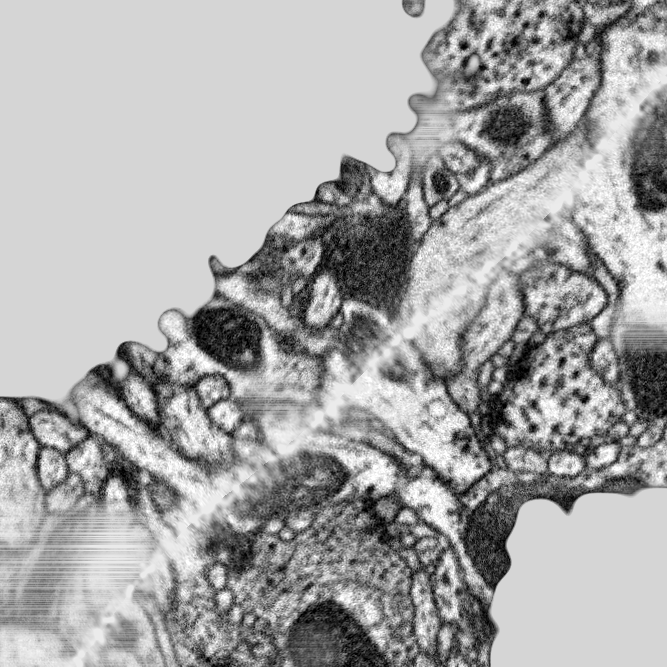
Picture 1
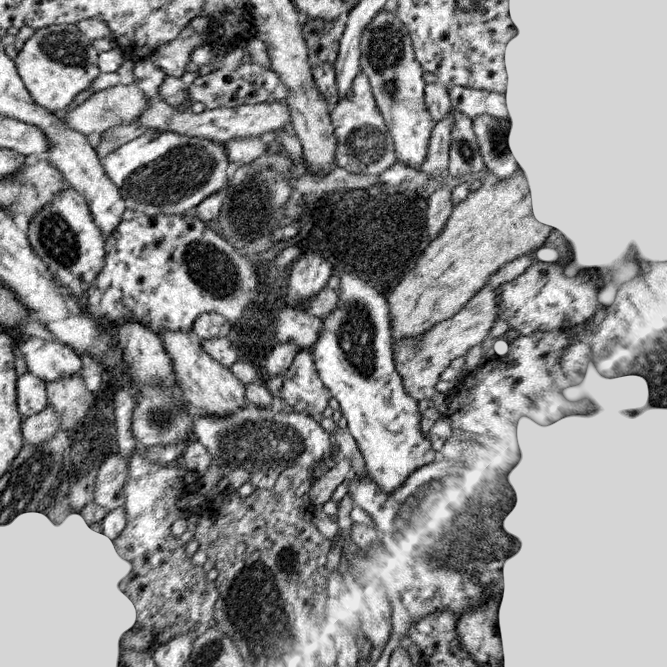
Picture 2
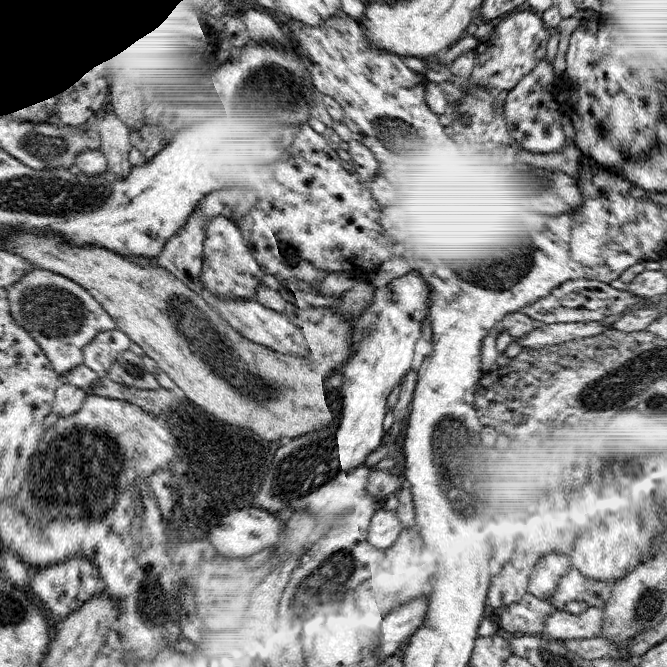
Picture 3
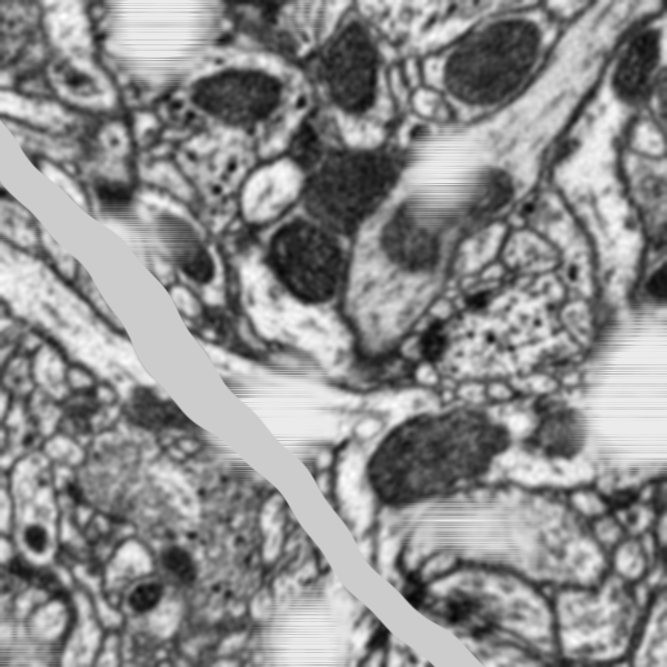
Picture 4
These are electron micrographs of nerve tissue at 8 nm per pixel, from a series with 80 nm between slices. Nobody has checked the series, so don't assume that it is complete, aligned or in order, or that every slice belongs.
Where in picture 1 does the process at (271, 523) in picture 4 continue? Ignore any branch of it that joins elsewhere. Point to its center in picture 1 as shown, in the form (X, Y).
(427, 620)

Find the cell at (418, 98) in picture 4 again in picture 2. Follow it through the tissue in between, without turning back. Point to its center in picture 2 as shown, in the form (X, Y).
(501, 142)

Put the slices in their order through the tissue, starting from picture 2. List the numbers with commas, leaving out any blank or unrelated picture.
2, 1, 3, 4

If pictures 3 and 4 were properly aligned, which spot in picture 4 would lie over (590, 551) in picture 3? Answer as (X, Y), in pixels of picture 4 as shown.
(38, 467)

